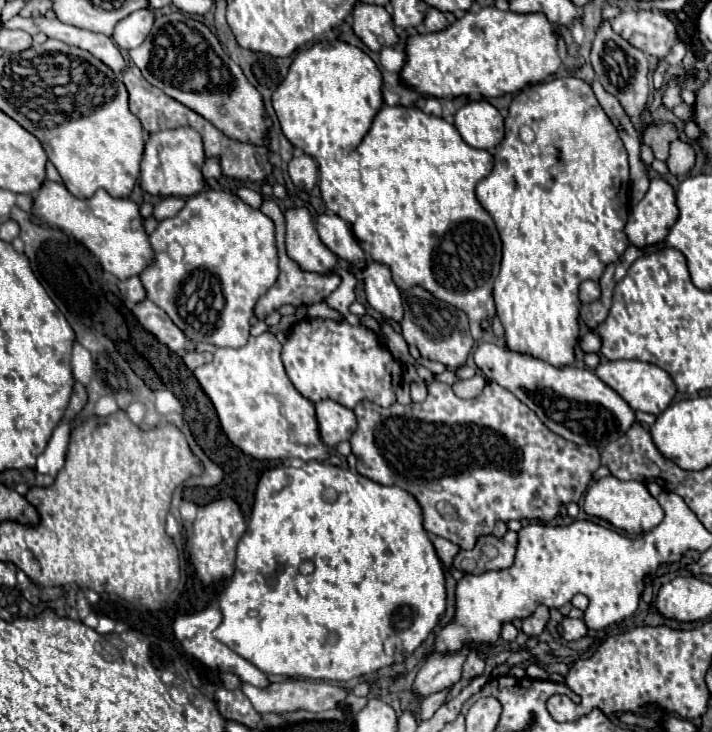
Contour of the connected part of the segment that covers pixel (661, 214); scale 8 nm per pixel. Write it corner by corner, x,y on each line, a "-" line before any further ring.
654,177
644,199
632,209
624,233
634,247
654,245
666,239
676,219
678,207
674,189
662,177

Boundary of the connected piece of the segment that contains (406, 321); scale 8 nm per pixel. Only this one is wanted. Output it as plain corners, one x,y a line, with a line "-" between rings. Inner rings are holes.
418,285
404,289
400,293
402,293
402,307
404,307
404,317
400,321
400,327
406,343
416,345
424,359
440,361
450,371
456,371
458,367
462,367
474,349
474,339
470,335
466,313
436,299
430,291

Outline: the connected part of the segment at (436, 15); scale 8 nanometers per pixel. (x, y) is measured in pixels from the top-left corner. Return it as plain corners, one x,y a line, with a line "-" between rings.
430,9
426,19
424,19
424,27
428,33
432,31
442,31
446,29
450,23
452,23
452,15
450,13
444,13
444,11
438,11
438,9

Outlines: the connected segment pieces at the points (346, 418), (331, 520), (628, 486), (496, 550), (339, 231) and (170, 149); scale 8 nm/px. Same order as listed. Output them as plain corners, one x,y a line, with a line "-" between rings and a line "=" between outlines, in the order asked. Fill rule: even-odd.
332,399
316,403
316,415
320,423
322,441
328,447
336,447
340,441
348,441
356,429
354,411
=
308,461
298,469
286,467
286,469
270,469
262,473
246,532
238,543
234,575
220,591
218,603
222,611
222,623
216,629
216,639
228,645
238,655
242,655
244,659
248,659
266,675
288,675
288,677
310,679
310,681
348,681
352,677
374,673
382,667
400,663
404,661
404,657
412,655
416,647
422,645
422,641
432,633
432,629
438,625
440,617
446,611
446,581
436,549
422,527
420,505
414,501
414,497
410,497
410,493
398,487
384,487
350,469
326,465
320,461
-
390,635
398,635
402,639
404,645
402,653
396,655
384,653
384,641
=
614,475
602,477
588,487
588,491
584,495
584,511
590,517
600,517
600,519
612,523
614,527
618,527
626,533
632,533
632,535
640,535
640,533
654,529
664,517
660,503
648,493
644,483
640,483
640,481
620,481
=
506,531
504,537
488,535
484,543
476,543
472,551
458,551
454,557
454,567
468,573
468,559
474,559
476,567
472,573
484,573
490,569
508,569
514,563
518,537
514,531
=
322,213
316,219
316,231
322,239
322,243
336,253
338,257
342,257
344,261
358,261
358,265
362,265
362,261
366,261
362,249
358,247
358,241
354,237
354,233
350,231
348,223
342,221
338,215
328,215
=
182,127
182,129
168,129
168,131
152,133
144,149
140,185
150,195
188,199
206,187
206,181
200,171
204,165
204,159
206,159
204,145
202,145
202,137
198,131
190,127

